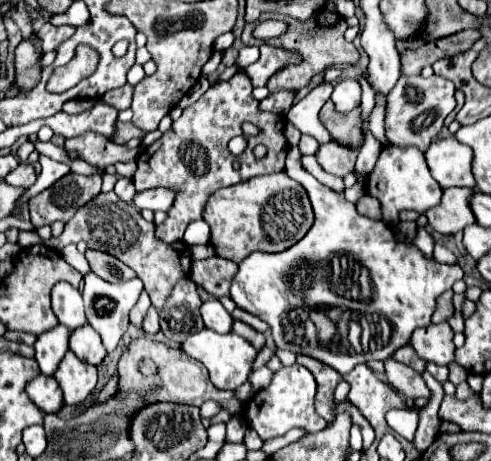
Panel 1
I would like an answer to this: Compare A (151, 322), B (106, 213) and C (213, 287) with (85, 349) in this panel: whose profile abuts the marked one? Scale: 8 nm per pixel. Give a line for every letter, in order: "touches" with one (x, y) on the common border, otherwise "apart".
A: apart
B: apart
C: apart

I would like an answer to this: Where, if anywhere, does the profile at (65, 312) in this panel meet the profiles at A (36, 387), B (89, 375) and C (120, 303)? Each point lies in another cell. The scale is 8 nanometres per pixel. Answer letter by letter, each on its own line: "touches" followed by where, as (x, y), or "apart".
A: apart
B: apart
C: touches (83, 307)

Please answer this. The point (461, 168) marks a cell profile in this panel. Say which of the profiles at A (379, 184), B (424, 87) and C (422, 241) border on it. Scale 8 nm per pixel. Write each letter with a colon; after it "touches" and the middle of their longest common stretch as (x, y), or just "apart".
A: touches (430, 172)
B: touches (429, 144)
C: apart

